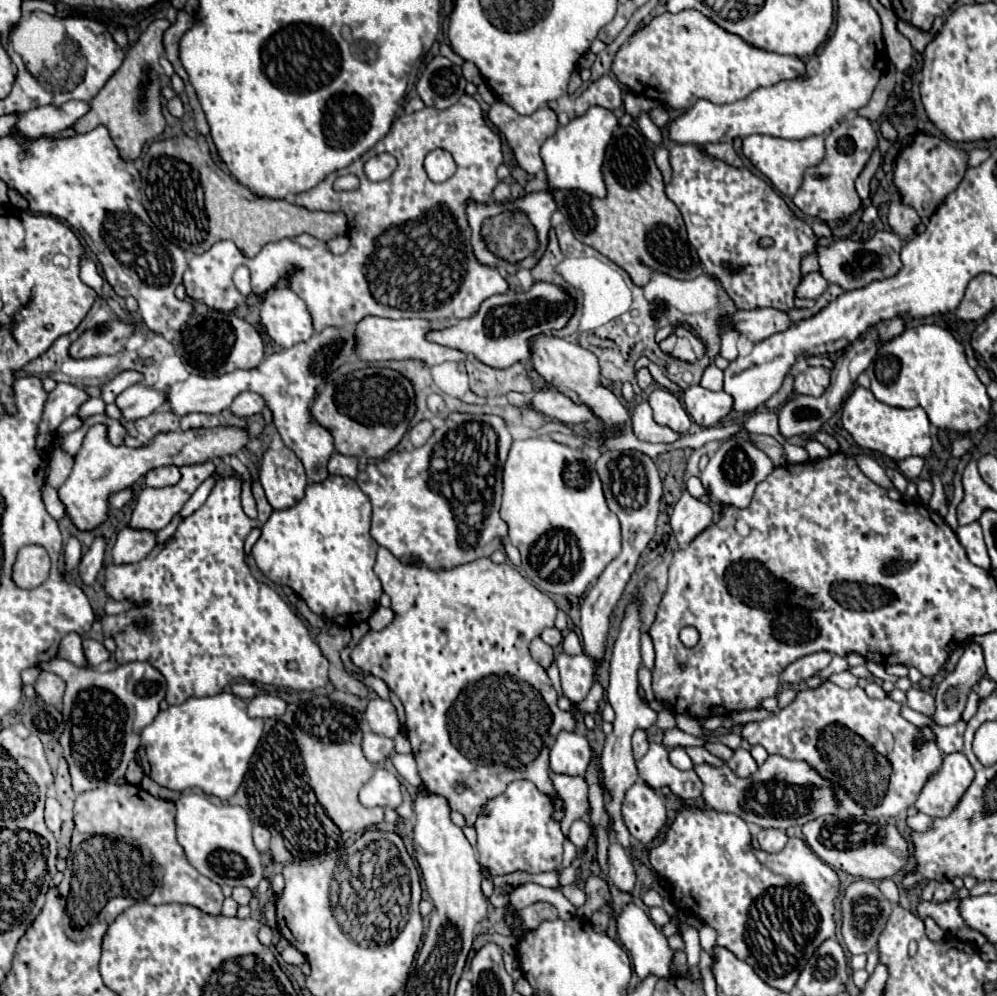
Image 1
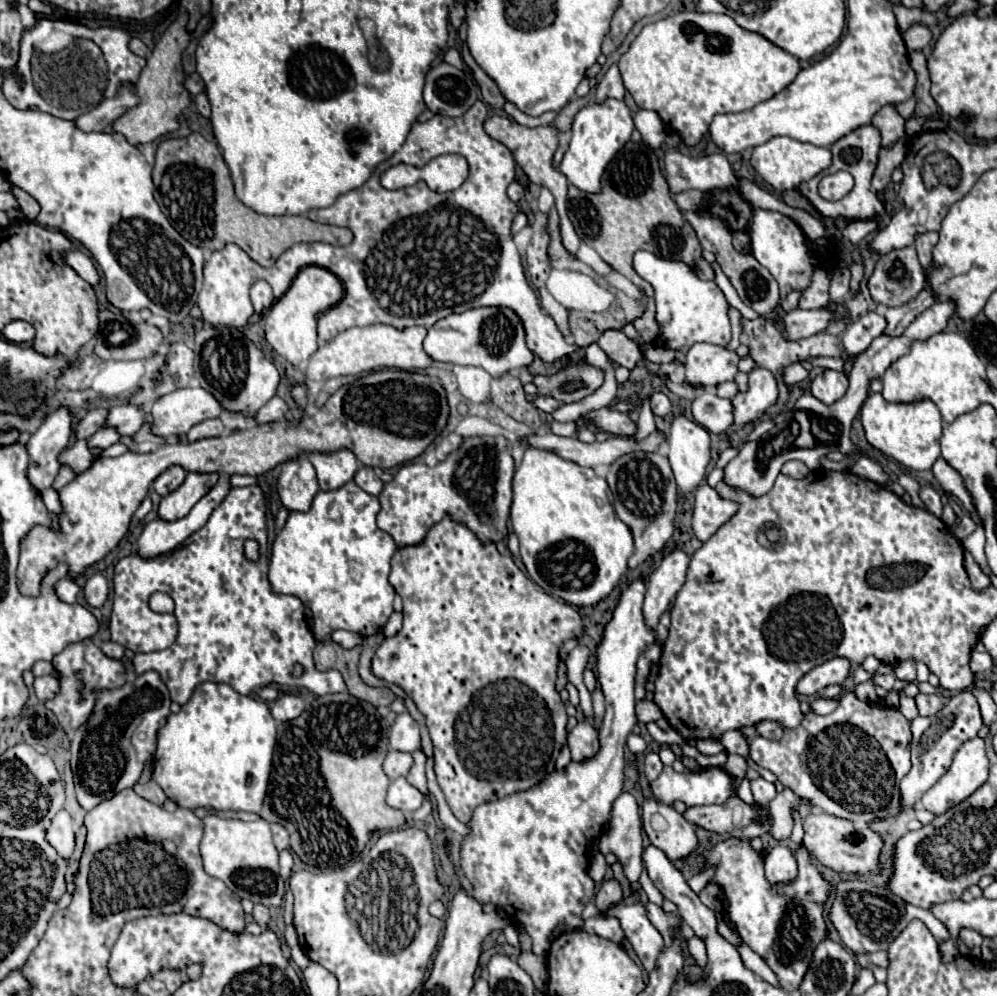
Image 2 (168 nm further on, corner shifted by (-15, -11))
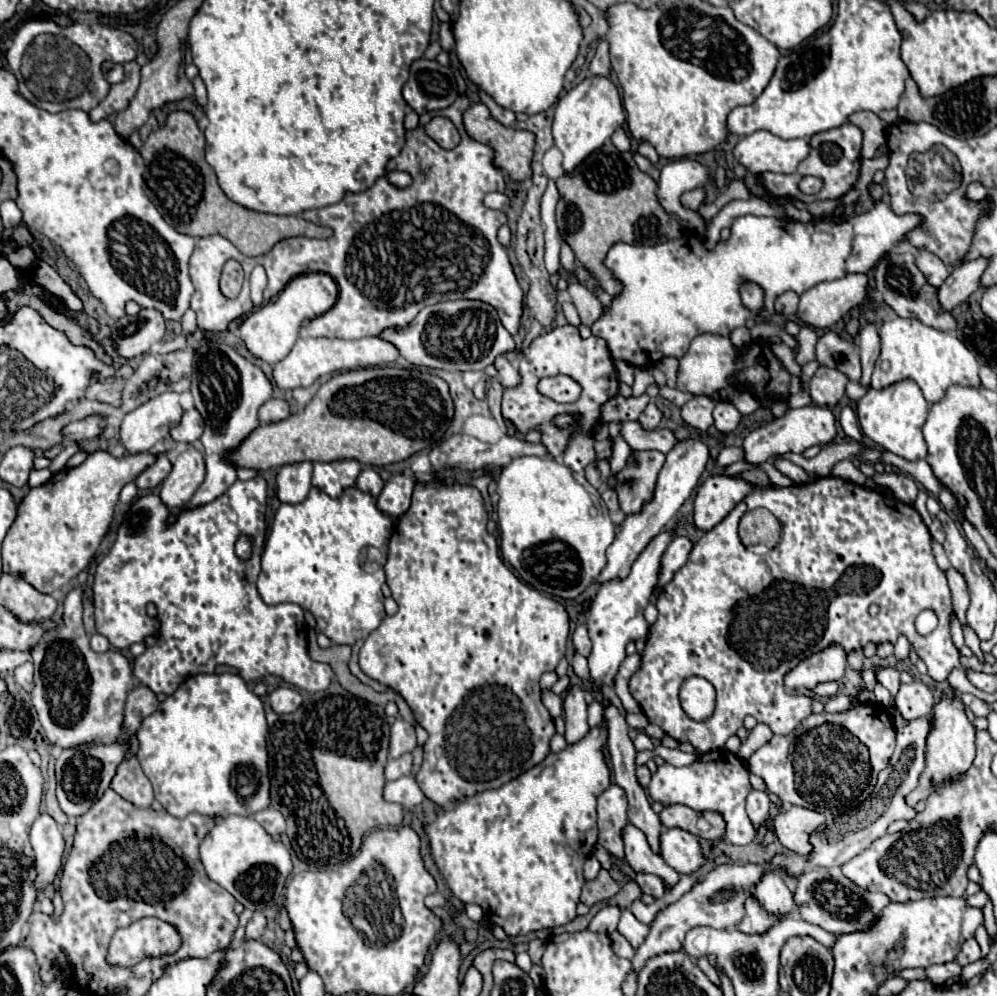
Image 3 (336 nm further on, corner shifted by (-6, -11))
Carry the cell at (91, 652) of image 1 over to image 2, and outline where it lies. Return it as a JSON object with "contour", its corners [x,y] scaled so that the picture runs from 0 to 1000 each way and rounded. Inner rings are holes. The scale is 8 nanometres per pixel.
{"contour":[[[103,645],[101,647],[101,653],[107,657],[107,659],[111,659],[111,661],[123,661],[123,655],[125,655],[125,651],[121,649],[121,647],[115,647],[115,645]]]}

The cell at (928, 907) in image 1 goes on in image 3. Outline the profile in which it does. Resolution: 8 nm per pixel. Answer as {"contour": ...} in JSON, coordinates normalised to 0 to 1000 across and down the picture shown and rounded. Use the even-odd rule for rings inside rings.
{"contour":[[[973,942],[973,944],[969,944],[969,946],[965,948],[965,952],[963,952],[961,960],[959,960],[959,966],[961,966],[963,970],[969,970],[969,968],[979,966],[981,962],[983,962],[983,950],[981,950],[981,946],[979,946],[977,942]]]}

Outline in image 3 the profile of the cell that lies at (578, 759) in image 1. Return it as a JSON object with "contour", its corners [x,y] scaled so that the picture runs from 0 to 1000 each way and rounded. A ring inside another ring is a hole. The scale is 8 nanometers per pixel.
{"contour":[[[574,689],[570,693],[570,699],[566,701],[566,723],[568,723],[568,743],[570,747],[578,747],[584,743],[592,729],[588,725],[588,705],[586,705],[586,693],[580,689]]]}

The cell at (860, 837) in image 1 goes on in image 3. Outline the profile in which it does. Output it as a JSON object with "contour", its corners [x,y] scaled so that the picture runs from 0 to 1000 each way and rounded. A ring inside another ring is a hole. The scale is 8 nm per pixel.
{"contour":[[[794,809],[782,815],[774,825],[784,849],[802,859],[810,859],[816,853],[812,837],[820,835],[826,829],[826,817]]]}

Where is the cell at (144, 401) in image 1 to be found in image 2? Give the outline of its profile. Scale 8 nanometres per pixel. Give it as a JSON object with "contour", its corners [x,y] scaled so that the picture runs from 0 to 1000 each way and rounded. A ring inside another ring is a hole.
{"contour":[[[129,406],[109,410],[107,420],[105,420],[105,428],[115,430],[121,438],[133,438],[141,430],[143,424],[145,424],[145,414]]]}

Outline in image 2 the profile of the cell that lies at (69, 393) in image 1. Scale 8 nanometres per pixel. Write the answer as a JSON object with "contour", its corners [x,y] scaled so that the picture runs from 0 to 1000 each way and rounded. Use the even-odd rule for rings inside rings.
{"contour":[[[59,410],[51,416],[43,428],[25,446],[29,456],[27,482],[37,494],[51,490],[61,466],[57,458],[69,448],[73,438],[73,416],[67,410]]]}

